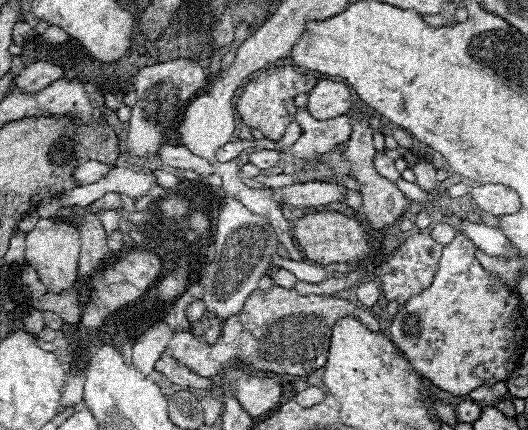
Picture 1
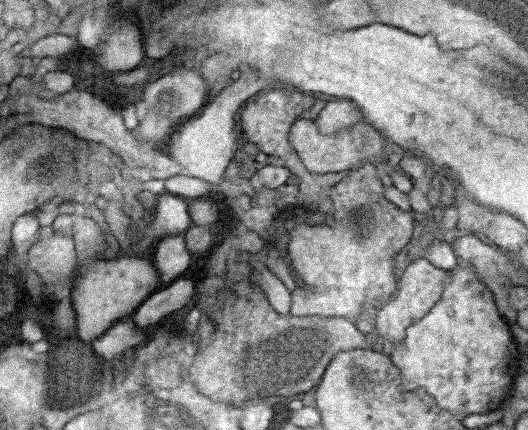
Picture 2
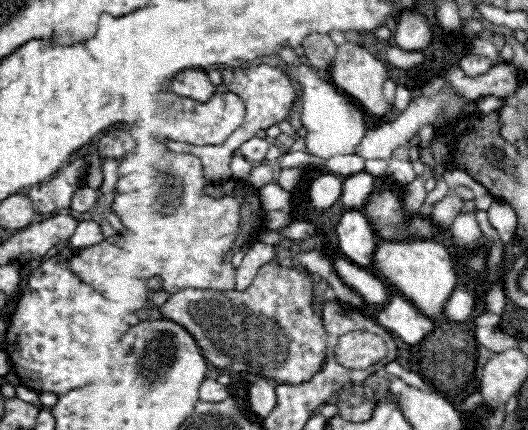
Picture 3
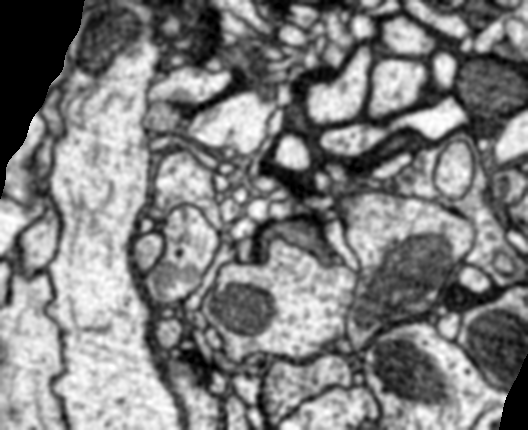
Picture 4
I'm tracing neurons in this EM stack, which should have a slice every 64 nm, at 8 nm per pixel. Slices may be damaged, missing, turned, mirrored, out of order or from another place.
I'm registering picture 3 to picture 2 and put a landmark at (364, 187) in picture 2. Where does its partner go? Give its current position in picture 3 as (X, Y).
(163, 158)

